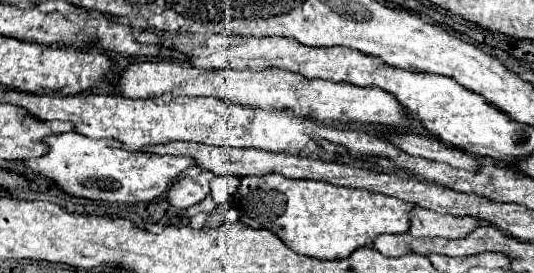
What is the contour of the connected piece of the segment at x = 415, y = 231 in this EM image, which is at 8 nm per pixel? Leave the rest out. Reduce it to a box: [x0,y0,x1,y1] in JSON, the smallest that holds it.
[410,207,478,239]

